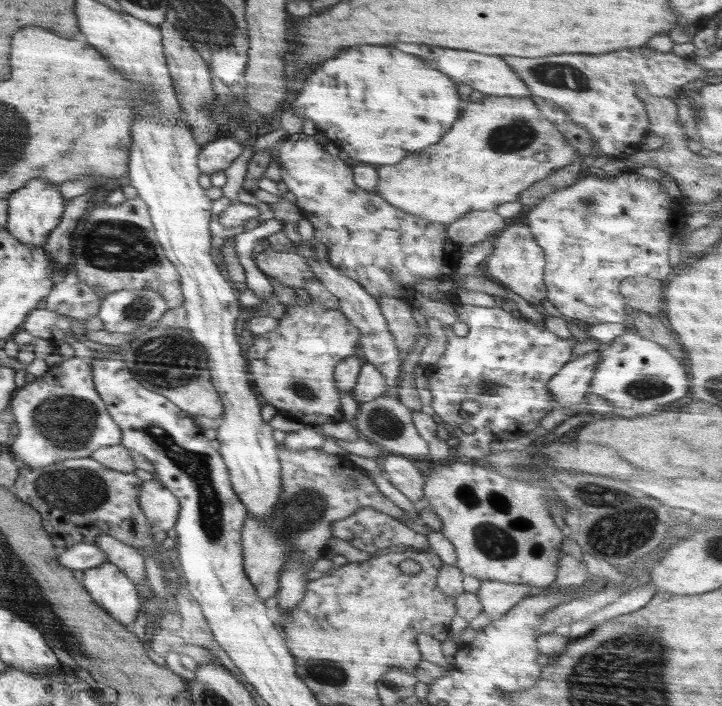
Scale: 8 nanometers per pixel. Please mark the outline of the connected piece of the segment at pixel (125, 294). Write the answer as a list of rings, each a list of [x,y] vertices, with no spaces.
[[[118,290],[102,299],[98,318],[104,322],[105,331],[130,334],[140,326],[160,320],[167,310],[166,300],[154,290]]]

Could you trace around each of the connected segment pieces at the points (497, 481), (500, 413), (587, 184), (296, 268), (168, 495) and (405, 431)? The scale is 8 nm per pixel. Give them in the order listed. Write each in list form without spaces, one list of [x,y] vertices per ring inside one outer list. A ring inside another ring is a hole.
[[[452,462],[452,464],[428,465],[421,467],[424,478],[424,493],[422,497],[416,501],[412,501],[416,510],[424,510],[424,508],[430,508],[438,518],[442,521],[441,533],[454,545],[456,549],[456,564],[464,575],[474,576],[480,580],[500,580],[500,582],[508,582],[514,584],[527,584],[533,586],[547,587],[554,582],[558,572],[558,560],[562,556],[562,540],[566,535],[566,530],[558,529],[554,520],[551,519],[550,506],[548,506],[548,500],[544,496],[544,488],[542,484],[529,484],[528,482],[518,482],[518,480],[510,480],[502,474],[494,471],[487,465],[470,464],[470,462]]]
[[[456,298],[451,301],[451,304],[455,308],[456,312],[458,313],[458,316],[459,316],[458,321],[464,322],[464,324],[467,324],[468,328],[469,328],[469,332],[466,336],[459,337],[456,334],[454,334],[454,331],[452,330],[452,326],[445,325],[443,327],[444,333],[447,336],[446,350],[439,358],[438,362],[436,362],[435,364],[432,364],[426,368],[427,378],[428,378],[428,382],[429,382],[429,388],[430,388],[430,392],[432,393],[431,407],[432,407],[432,410],[434,410],[436,416],[439,416],[442,420],[444,420],[444,422],[447,422],[450,425],[450,428],[452,428],[452,430],[450,430],[450,432],[452,433],[452,436],[456,436],[456,438],[458,438],[458,436],[460,436],[460,448],[455,447],[453,449],[453,451],[458,450],[458,452],[460,452],[460,454],[462,454],[462,456],[468,456],[468,458],[482,458],[482,456],[486,456],[486,448],[488,448],[488,444],[492,444],[492,442],[494,442],[494,440],[496,440],[496,436],[516,436],[516,435],[523,434],[525,432],[530,432],[531,430],[534,430],[534,428],[536,428],[538,426],[538,424],[540,424],[540,420],[542,420],[550,411],[554,410],[554,407],[556,405],[556,401],[554,401],[554,397],[552,397],[552,395],[550,395],[550,391],[548,391],[548,382],[549,382],[550,378],[552,378],[554,376],[554,374],[558,374],[558,371],[562,368],[562,366],[564,366],[564,364],[566,364],[567,362],[570,362],[572,348],[578,343],[578,340],[576,340],[575,337],[568,338],[568,339],[560,338],[557,335],[554,335],[554,333],[548,331],[548,329],[546,329],[546,327],[544,325],[540,325],[538,323],[535,323],[534,321],[530,320],[529,318],[524,318],[523,316],[520,316],[520,318],[514,317],[511,312],[504,311],[504,309],[502,309],[502,307],[500,305],[495,306],[495,307],[464,305],[464,304],[460,303],[460,301],[458,301]],[[468,400],[472,400],[472,402],[476,402],[476,404],[478,404],[478,408],[480,408],[480,410],[478,410],[478,412],[476,412],[476,414],[468,414],[468,412],[464,412],[464,410],[462,410],[462,402],[468,402]],[[462,424],[467,424],[468,426],[473,426],[475,428],[475,432],[472,434],[465,434],[460,429]]]
[[[624,172],[614,178],[589,175],[572,186],[548,194],[538,205],[527,210],[530,232],[545,254],[547,300],[560,314],[590,324],[629,323],[630,310],[620,293],[622,280],[630,277],[652,277],[664,281],[672,272],[668,258],[670,240],[685,230],[684,214],[672,202],[658,182],[640,174]]]
[[[272,248],[258,249],[253,259],[261,274],[292,288],[304,288],[306,283],[315,280],[306,257],[296,251],[275,251]]]
[[[156,478],[142,482],[138,503],[154,531],[174,528],[180,512],[178,497]]]
[[[400,366],[396,388],[388,390],[373,401],[359,404],[359,410],[355,418],[356,430],[362,438],[380,446],[385,454],[395,453],[396,455],[419,457],[429,452],[428,442],[418,434],[416,426],[412,422],[411,410],[404,407],[404,404],[399,400],[400,379],[402,379],[402,366]]]

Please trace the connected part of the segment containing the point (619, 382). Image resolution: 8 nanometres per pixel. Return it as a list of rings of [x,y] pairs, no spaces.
[[[632,329],[616,338],[606,350],[598,350],[600,362],[594,368],[588,392],[613,403],[614,407],[630,412],[656,412],[666,404],[676,404],[688,392],[688,376],[683,362],[674,358],[669,350],[652,342]]]

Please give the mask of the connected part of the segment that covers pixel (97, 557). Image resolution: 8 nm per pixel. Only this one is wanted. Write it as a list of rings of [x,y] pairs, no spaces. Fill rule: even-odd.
[[[80,543],[63,550],[56,558],[60,565],[72,570],[88,570],[106,562],[106,553],[96,543]]]

